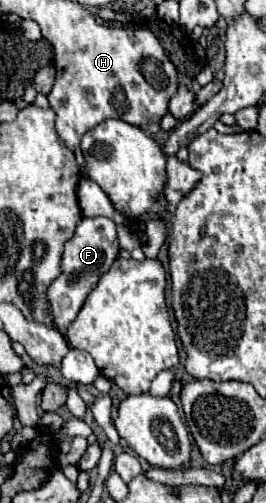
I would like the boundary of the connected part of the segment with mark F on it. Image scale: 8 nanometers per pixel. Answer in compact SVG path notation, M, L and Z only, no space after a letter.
M97 216L97 218L83 218L79 222L73 238L65 246L61 276L47 290L51 314L61 332L67 330L67 326L75 320L79 306L83 306L83 298L87 298L87 294L95 288L95 282L101 278L101 274L105 274L111 268L111 262L117 258L117 254L119 254L117 224L113 220Z

